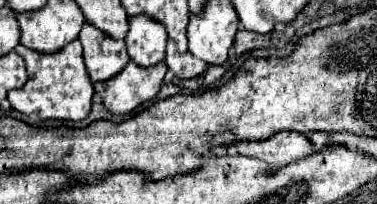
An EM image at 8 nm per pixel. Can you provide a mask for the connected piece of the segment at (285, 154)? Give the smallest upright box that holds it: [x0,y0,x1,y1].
[235,131,315,173]

